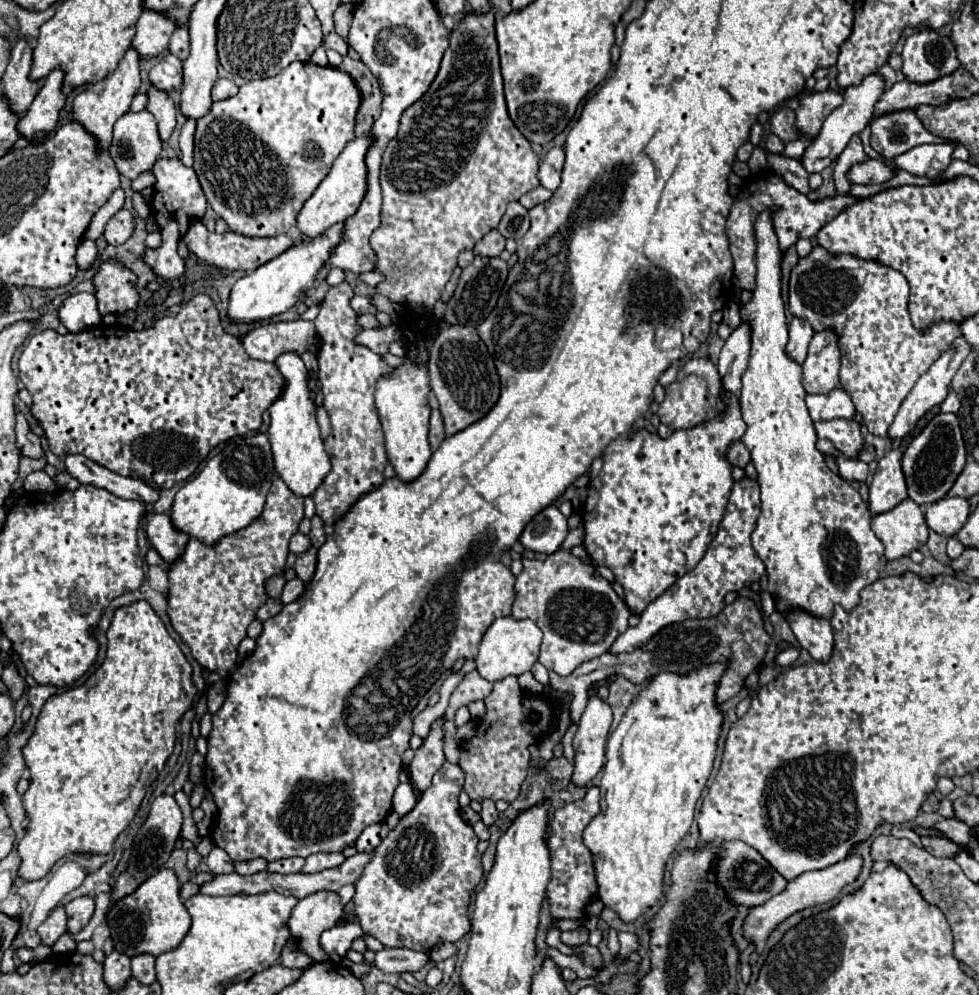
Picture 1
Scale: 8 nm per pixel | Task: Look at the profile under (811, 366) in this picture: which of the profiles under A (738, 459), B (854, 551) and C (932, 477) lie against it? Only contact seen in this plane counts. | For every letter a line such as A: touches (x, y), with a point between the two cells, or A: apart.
A: apart
B: touches (801, 380)
C: apart

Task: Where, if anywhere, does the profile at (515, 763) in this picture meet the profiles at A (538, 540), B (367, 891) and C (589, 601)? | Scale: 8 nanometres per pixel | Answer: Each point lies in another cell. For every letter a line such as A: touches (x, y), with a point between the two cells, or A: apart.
A: apart
B: touches (463, 773)
C: apart

